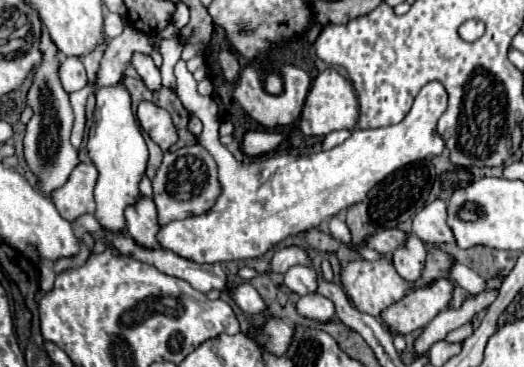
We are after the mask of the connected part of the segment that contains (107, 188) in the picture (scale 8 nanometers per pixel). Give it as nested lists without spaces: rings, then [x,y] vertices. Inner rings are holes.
[[[120,83],[112,87],[100,87],[96,93],[94,125],[88,135],[88,155],[98,169],[98,183],[94,189],[96,219],[102,227],[110,227],[110,231],[124,231],[124,209],[140,195],[138,183],[146,171],[148,147],[134,119],[130,93]]]

